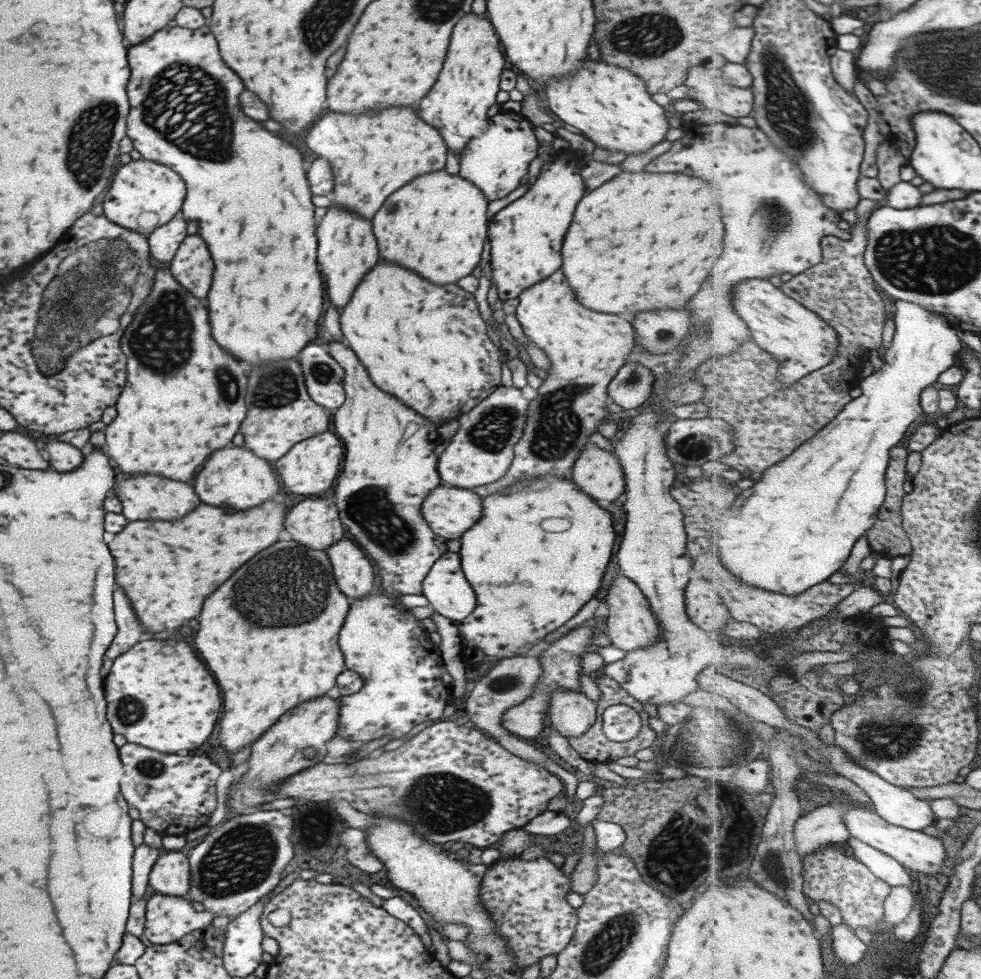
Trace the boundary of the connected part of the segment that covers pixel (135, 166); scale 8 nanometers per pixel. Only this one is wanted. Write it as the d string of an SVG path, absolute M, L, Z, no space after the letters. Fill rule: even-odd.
M133 154L130 161L115 170L101 208L103 216L111 223L147 236L155 228L179 216L184 196L185 183L177 172L164 164Z

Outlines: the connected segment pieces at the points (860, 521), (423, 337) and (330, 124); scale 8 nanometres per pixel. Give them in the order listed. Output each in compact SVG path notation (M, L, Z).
M897 300L894 305L896 331L893 341L880 353L883 367L860 381L862 394L854 398L824 430L785 460L768 468L759 481L744 484L747 488L738 495L727 514L723 510L719 520L711 518L709 521L711 554L717 554L716 534L719 531L721 560L725 560L725 568L729 568L729 572L733 572L743 584L787 596L803 594L839 572L851 556L855 542L880 521L880 510L888 495L887 474L892 462L892 448L905 438L909 426L923 416L922 392L958 364L957 355L965 346L957 336L957 327L941 313L903 300Z
M379 262L373 266L373 272L359 282L355 294L341 310L338 322L347 342L345 345L361 360L371 382L434 424L454 420L469 412L500 386L501 362L507 361L505 354L487 336L473 294L455 284L433 286L409 270Z
M387 108L367 116L325 114L305 134L305 144L330 163L333 190L328 198L331 205L369 222L385 202L385 196L421 174L441 170L447 152L439 134L407 108Z

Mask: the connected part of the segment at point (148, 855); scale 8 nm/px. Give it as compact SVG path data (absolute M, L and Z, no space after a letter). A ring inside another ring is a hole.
M141 844L134 848L131 864L131 894L133 894L133 900L139 900L143 898L143 894L147 892L147 876L153 866L153 862L157 860L157 857L161 853L161 849L151 848L147 844Z

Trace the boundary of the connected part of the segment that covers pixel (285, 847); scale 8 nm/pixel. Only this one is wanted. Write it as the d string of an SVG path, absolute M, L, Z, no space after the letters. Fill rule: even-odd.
M280 810L247 812L222 821L189 851L189 890L185 898L201 902L213 918L235 918L280 882L281 870L293 858L287 838L291 828L293 818Z

